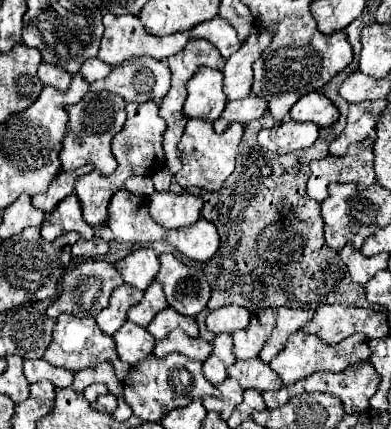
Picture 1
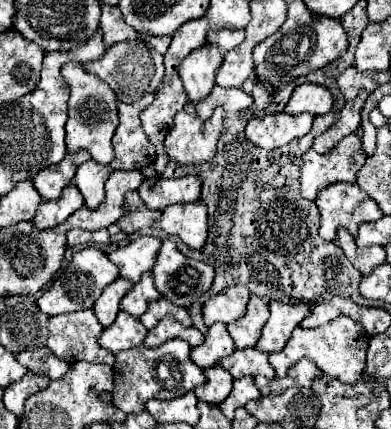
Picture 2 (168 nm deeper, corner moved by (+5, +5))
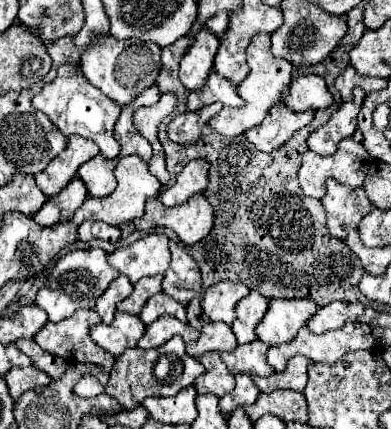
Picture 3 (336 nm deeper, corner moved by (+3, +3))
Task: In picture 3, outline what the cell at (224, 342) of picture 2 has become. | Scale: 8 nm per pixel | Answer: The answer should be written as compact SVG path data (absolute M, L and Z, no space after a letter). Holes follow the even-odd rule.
M208 323L204 329L202 329L202 335L198 341L186 345L186 353L194 359L200 359L204 357L206 353L210 351L218 351L218 353L230 353L236 349L236 339L234 339L234 333L230 329L230 325L226 323Z

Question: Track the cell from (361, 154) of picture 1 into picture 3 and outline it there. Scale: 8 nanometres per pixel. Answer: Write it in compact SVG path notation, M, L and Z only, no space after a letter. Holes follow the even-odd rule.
M348 137L348 139L342 139L338 143L338 149L334 155L328 155L328 157L322 157L314 151L306 151L302 155L302 167L298 171L298 179L300 179L300 187L304 191L304 195L308 197L314 197L314 199L322 199L324 195L324 185L326 185L326 179L332 177L336 179L338 183L342 185L348 185L348 187L362 187L364 185L364 177L366 177L366 171L370 167L370 155L366 153L364 145L358 143L356 139Z

